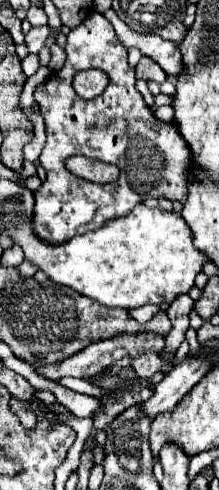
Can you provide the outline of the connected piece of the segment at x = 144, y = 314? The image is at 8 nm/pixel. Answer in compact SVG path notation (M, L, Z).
M148 304L148 306L140 306L140 308L132 310L132 318L138 320L138 322L148 322L158 310L160 310L160 306L152 306L152 304Z

